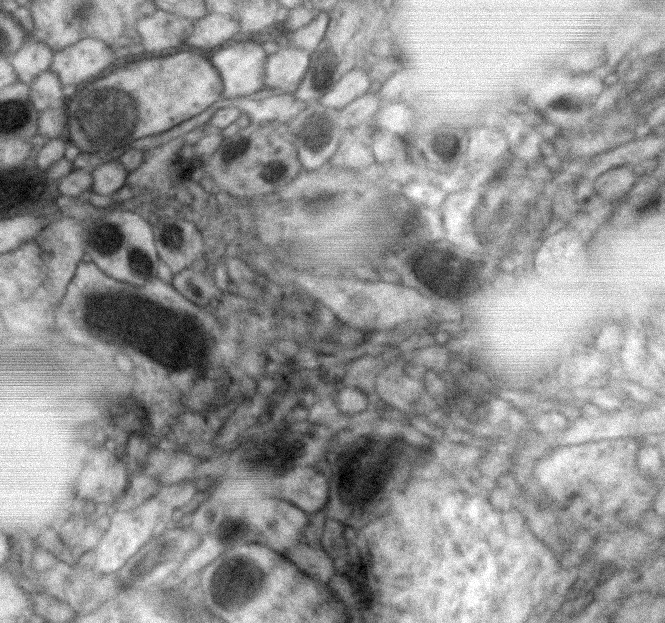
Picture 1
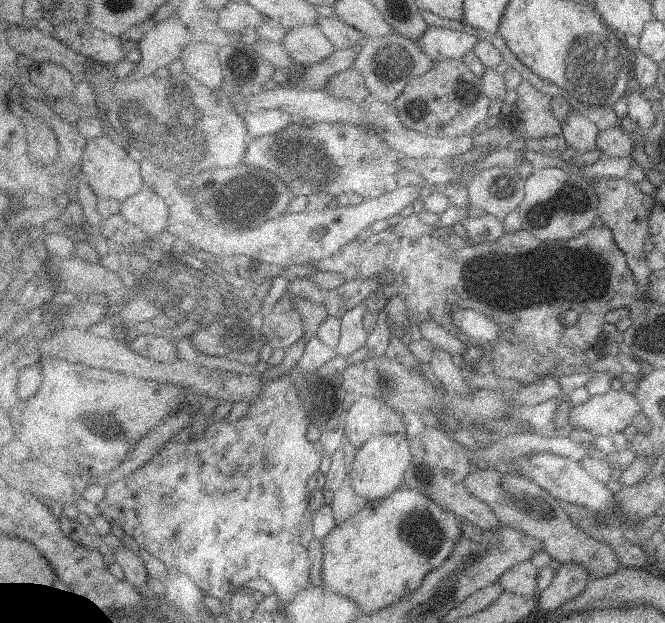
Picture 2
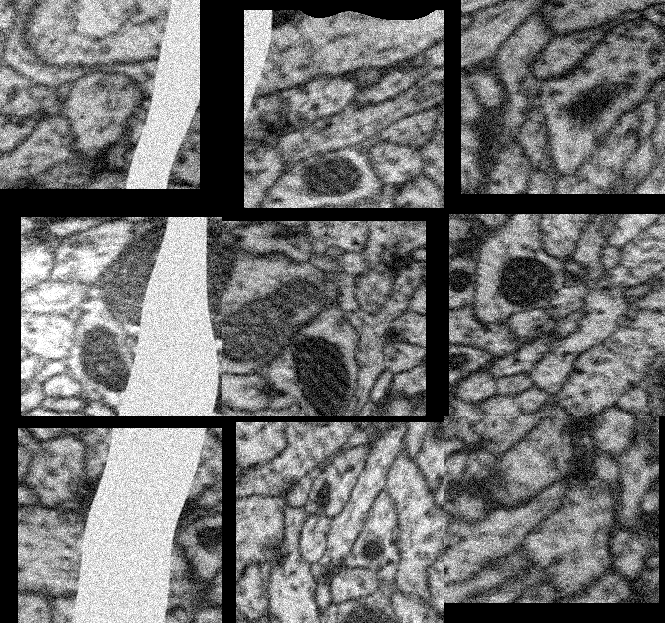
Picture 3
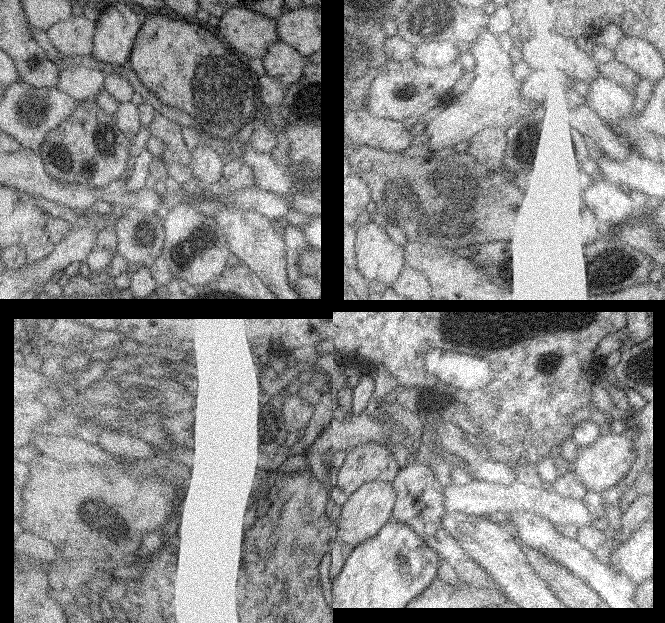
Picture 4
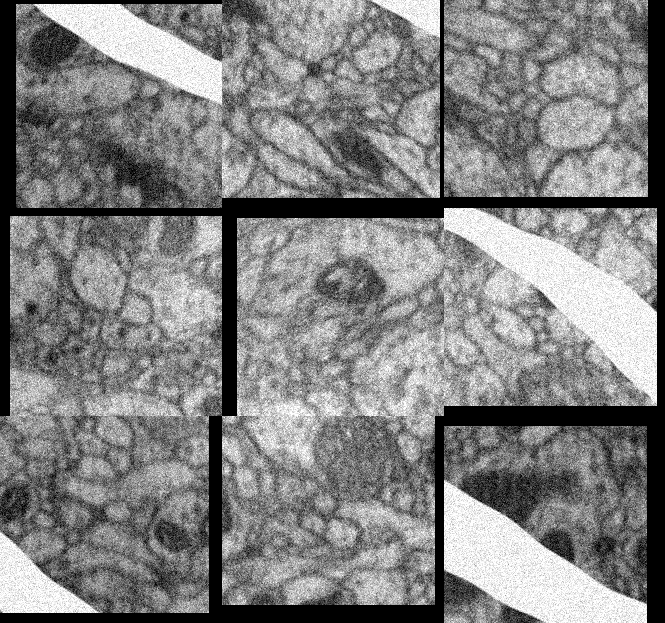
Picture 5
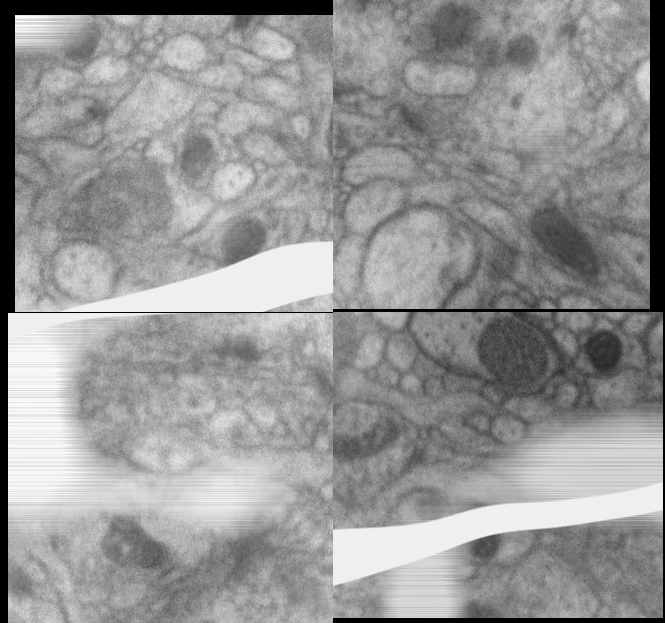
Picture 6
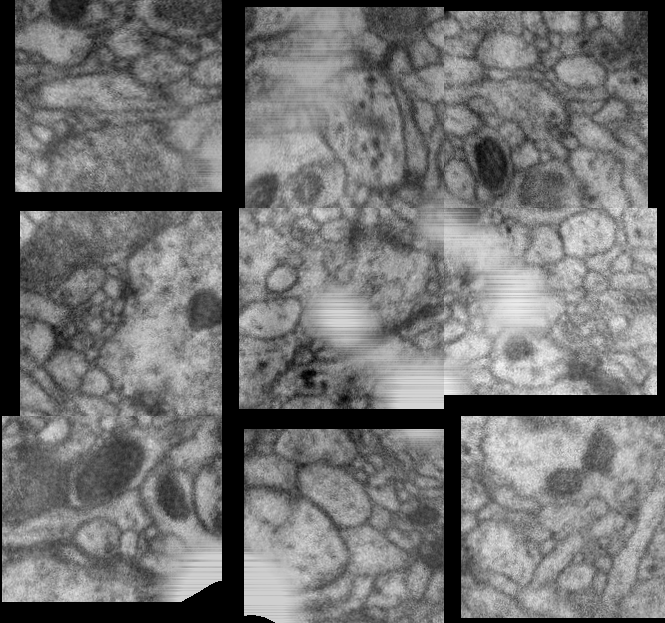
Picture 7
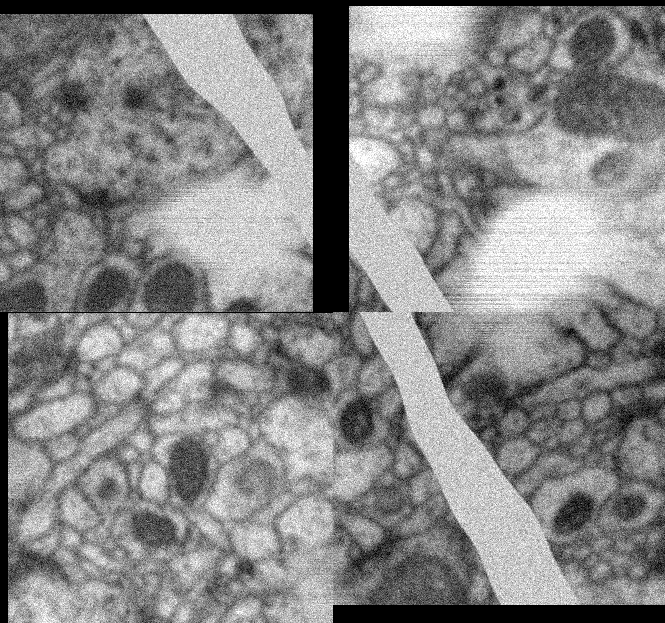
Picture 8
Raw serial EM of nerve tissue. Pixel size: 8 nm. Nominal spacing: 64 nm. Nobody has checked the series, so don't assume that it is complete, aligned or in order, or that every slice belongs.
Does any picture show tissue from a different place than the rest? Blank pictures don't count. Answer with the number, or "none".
3

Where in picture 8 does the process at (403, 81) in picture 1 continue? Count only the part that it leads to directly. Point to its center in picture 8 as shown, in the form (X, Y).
(192, 334)

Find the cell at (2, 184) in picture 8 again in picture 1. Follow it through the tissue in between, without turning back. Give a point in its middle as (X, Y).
(94, 474)

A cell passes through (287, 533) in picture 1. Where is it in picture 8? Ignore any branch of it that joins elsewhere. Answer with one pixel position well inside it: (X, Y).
(411, 221)

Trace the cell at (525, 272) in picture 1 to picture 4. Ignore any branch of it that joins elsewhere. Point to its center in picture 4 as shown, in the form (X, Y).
(413, 284)

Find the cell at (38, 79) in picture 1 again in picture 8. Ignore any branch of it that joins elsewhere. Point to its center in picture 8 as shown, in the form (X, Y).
(374, 376)

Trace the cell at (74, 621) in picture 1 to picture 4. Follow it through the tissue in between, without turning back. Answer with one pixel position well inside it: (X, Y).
(492, 546)

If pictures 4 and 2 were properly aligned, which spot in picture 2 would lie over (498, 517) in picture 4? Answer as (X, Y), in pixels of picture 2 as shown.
(523, 469)

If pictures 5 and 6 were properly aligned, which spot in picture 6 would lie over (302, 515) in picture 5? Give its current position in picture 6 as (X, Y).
(468, 414)

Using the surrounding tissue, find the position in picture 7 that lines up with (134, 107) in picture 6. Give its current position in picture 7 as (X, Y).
(553, 108)

